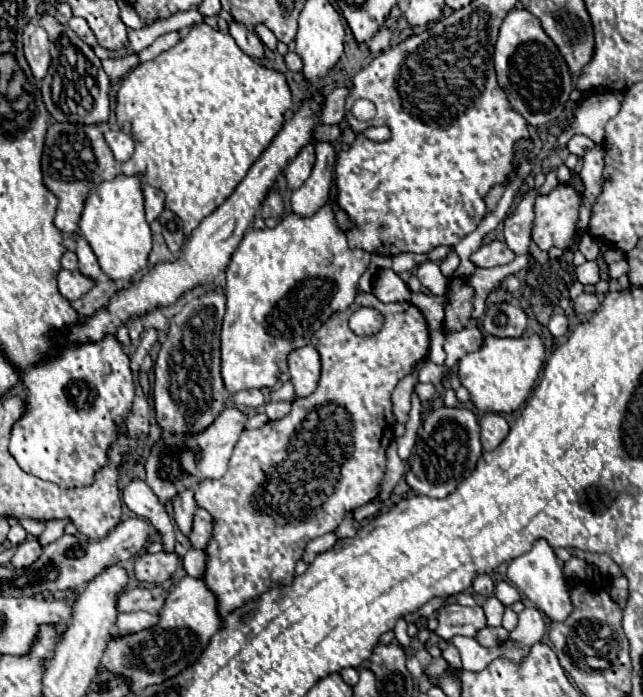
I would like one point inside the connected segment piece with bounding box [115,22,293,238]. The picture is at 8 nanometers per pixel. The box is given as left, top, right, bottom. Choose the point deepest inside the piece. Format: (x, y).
(200, 114)

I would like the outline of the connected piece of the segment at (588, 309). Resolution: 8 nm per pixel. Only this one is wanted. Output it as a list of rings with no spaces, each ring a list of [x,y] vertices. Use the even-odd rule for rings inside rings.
[[[583,292],[581,296],[577,296],[573,300],[573,308],[575,308],[577,314],[591,314],[591,312],[595,312],[599,308],[599,298],[595,294]]]

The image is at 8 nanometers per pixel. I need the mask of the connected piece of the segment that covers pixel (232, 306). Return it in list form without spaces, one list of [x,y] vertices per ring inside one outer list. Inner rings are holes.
[[[329,192],[327,202],[313,216],[285,214],[275,228],[251,228],[227,266],[227,312],[223,320],[221,342],[221,376],[229,392],[243,388],[273,388],[279,374],[287,372],[287,356],[291,350],[307,346],[315,330],[319,330],[333,314],[347,310],[357,296],[357,282],[367,270],[371,252],[349,248],[345,232],[335,220],[335,194]]]

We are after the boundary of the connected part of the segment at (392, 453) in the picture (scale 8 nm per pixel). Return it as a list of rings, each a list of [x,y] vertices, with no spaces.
[[[391,440],[389,448],[387,448],[387,472],[385,472],[385,482],[381,484],[381,494],[379,500],[387,500],[393,492],[393,488],[397,486],[397,482],[403,478],[405,474],[405,464],[403,460],[397,456],[397,442]]]

